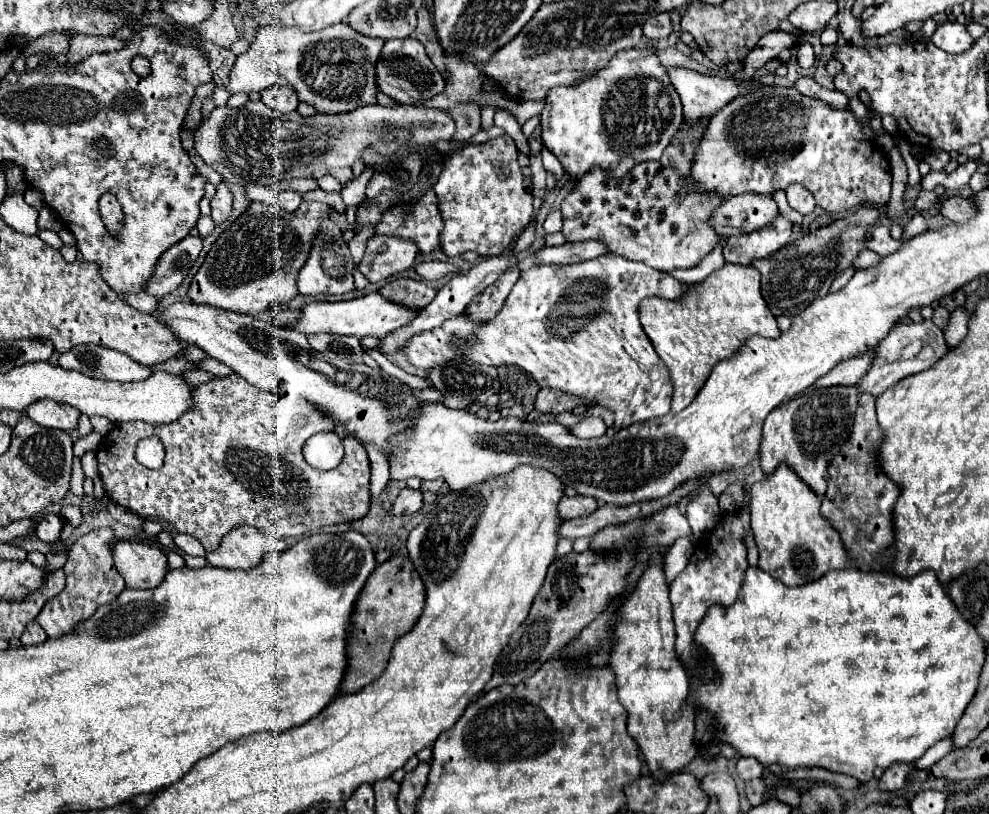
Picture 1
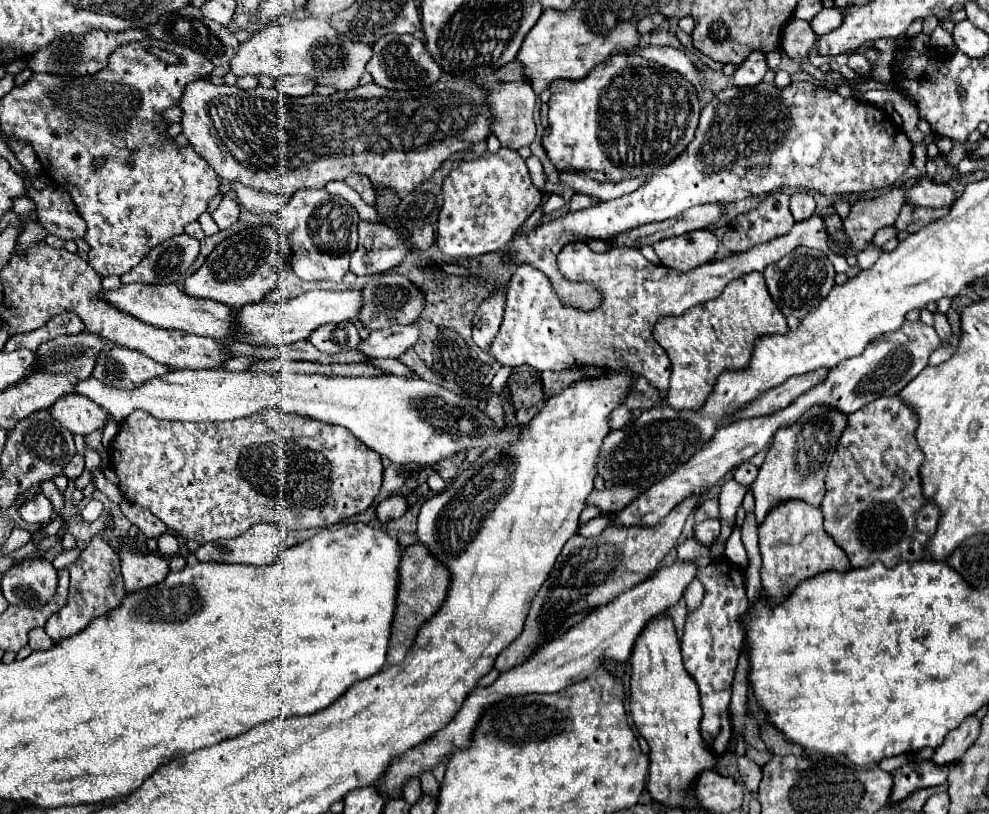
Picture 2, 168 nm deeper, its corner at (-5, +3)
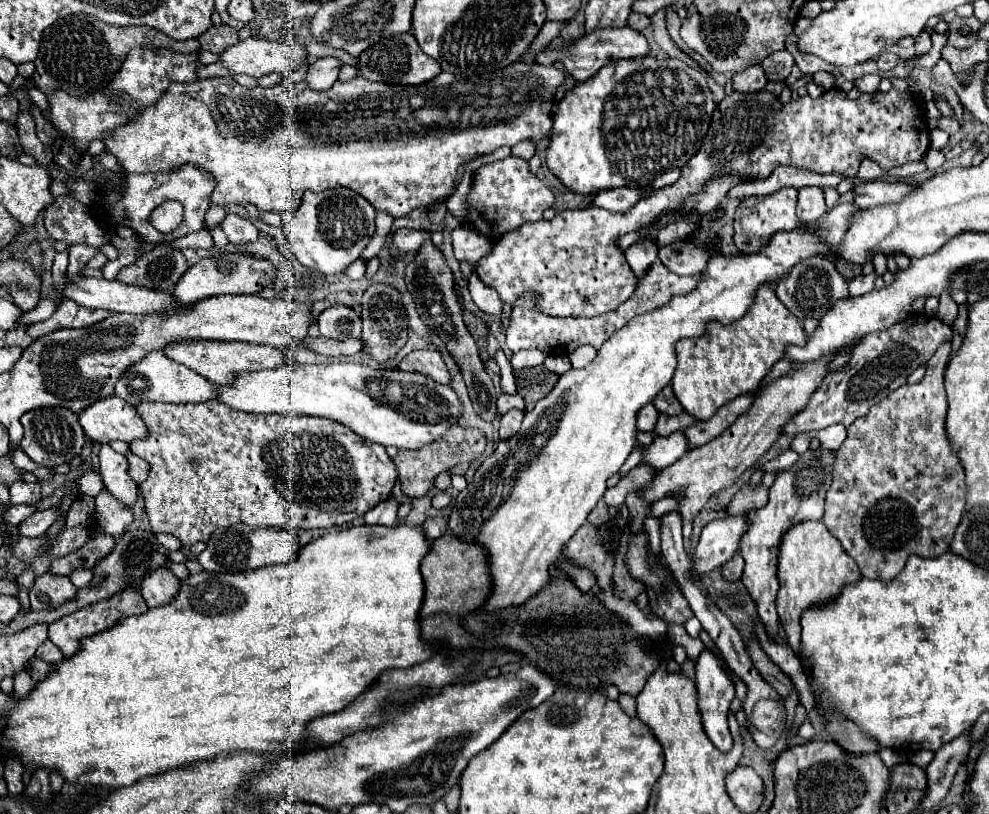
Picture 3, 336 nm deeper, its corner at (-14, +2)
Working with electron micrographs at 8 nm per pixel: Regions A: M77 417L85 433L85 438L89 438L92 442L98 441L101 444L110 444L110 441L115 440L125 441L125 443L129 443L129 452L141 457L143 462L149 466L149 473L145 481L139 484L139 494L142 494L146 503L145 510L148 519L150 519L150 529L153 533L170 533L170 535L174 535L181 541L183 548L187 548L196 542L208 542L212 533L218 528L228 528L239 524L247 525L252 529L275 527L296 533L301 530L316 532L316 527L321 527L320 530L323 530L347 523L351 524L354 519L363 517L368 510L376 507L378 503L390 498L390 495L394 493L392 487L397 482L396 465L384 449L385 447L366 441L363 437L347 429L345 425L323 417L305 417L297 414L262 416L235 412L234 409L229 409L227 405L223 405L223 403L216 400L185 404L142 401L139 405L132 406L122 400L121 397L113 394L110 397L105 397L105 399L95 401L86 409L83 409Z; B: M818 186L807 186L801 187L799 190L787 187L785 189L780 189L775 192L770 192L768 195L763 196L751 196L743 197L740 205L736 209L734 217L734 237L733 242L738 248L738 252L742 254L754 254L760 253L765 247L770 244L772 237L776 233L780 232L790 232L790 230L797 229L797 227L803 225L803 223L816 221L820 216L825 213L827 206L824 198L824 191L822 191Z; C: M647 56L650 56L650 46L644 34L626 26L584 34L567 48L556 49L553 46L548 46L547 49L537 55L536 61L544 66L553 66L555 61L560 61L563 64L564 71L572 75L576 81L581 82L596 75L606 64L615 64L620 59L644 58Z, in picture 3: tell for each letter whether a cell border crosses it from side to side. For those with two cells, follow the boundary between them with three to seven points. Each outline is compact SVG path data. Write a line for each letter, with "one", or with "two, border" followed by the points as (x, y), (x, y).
A: two, border (135, 406), (137, 415), (146, 427), (146, 434), (143, 437), (136, 437), (129, 444)
B: two, border (799, 190), (796, 197), (796, 215), (802, 224)
C: one

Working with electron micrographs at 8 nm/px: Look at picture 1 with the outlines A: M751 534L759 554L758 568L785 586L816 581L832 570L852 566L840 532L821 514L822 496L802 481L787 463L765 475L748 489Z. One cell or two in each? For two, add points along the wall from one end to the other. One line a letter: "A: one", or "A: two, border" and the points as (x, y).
A: one

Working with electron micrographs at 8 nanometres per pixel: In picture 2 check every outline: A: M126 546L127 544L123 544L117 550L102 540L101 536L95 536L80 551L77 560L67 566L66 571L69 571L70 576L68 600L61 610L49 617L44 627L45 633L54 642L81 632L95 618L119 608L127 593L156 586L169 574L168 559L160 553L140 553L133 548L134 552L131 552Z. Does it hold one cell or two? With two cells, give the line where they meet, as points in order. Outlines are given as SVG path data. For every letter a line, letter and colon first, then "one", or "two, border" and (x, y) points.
A: two, border (118, 550), (120, 574), (127, 592)

